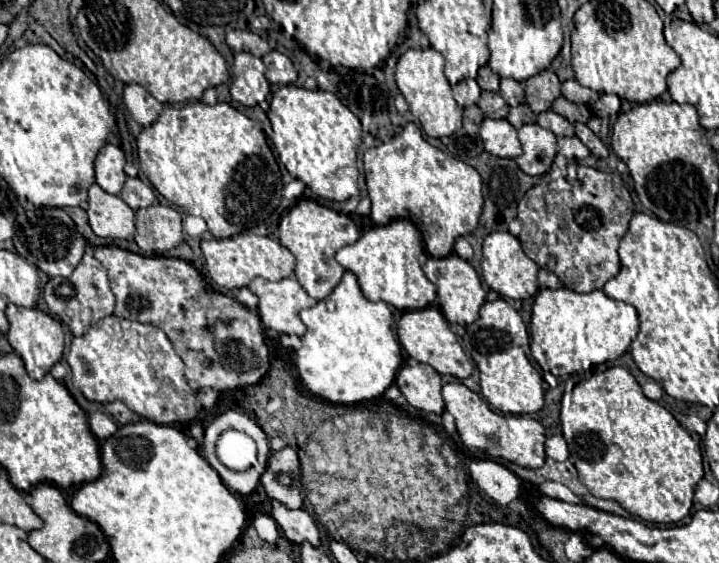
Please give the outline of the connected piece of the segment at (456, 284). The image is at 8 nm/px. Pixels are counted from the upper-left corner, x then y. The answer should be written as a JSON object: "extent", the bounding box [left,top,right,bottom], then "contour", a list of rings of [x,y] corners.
{"extent":[423,255,485,325],"contour":[[[447,255],[447,257],[429,257],[423,263],[423,273],[427,275],[427,279],[431,279],[431,283],[435,283],[437,287],[437,297],[439,297],[439,305],[443,309],[443,315],[449,323],[457,323],[457,325],[471,325],[479,319],[479,309],[485,303],[485,289],[481,287],[481,279],[475,273],[475,269],[461,259],[459,255]]]}

